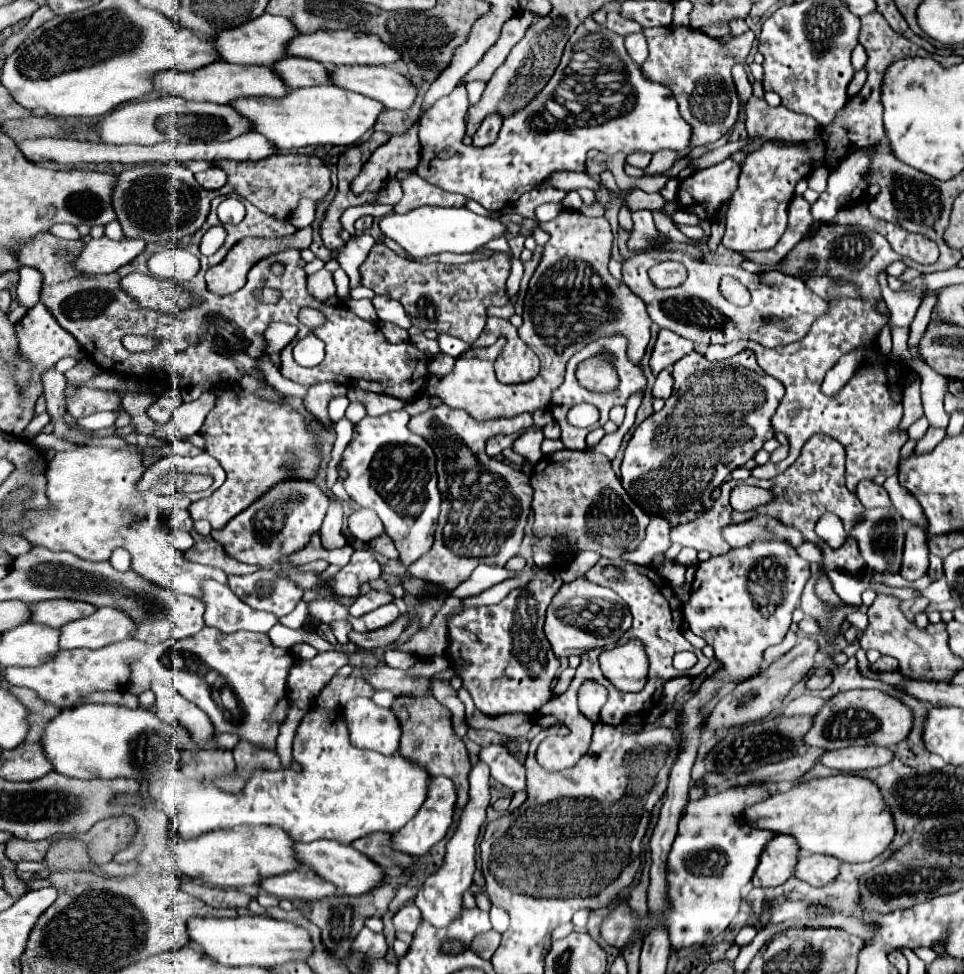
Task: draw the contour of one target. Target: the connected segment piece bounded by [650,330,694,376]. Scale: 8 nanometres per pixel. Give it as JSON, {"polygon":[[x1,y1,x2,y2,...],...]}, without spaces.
{"polygon":[[660,330,652,358,650,358,650,368,658,376,662,370,672,368,680,358,684,358,690,352,694,352,694,342,670,330]]}

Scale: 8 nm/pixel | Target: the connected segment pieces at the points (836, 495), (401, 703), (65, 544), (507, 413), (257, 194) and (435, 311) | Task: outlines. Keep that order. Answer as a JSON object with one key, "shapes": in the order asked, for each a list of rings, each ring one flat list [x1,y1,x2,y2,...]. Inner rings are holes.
{"shapes":[[[816,434,816,436,812,436,802,446,800,458,784,474,778,474,772,480,756,480,756,478,750,476,748,480,744,480,744,484,772,490,778,496,768,506,758,508,758,512,768,514,768,516,776,518,778,522,800,530,806,542,814,542,814,544,818,544,822,548,822,556,824,556,822,560,834,560,836,566,846,564,848,570,850,570,850,574,858,574,860,570,864,570,864,560,860,558,860,550,858,550,856,538,850,536,848,542,840,550,830,550,828,546,820,544,818,538,816,538,816,534,814,534,814,526,816,526,818,518,824,512,832,512,832,514,840,516,842,522,844,522,844,528,848,532,856,526,856,522,860,522,860,516,865,508,856,494,850,492,845,485,845,459,845,448,841,443,834,441,833,438,826,436,826,434],[852,564,858,564,858,566,852,568]],[[400,696,392,704,392,710,398,716,398,722,402,726,402,738,400,738,400,754,414,760,416,764,424,766,434,776,446,776,456,784,458,790,458,802,456,802,456,816,464,810,468,796,468,774,470,774,470,756,464,746,464,742,454,734,452,730,452,714,448,708,444,708,440,702,436,702,434,696,428,698,406,698]],[[76,446,70,452,56,452,54,460,48,464,46,470,46,496,50,500,48,510,24,510,24,530,22,536,32,542,46,546,50,550,66,550,76,554,82,560,102,562,108,560,114,548,126,548,132,556,132,570,140,574,144,580,154,582,164,588,172,588,180,594,190,594,200,598,200,580,214,578,222,584,226,584,226,574,222,570,216,570,212,566,202,566,188,562,184,558,184,552,170,546,162,528,160,516,146,518,142,512,144,502,140,492,136,490,136,482,144,474,142,466,142,454,138,450,130,448,110,448,110,446]],[[564,210,558,218,546,222,544,230,550,234,550,242,544,248,542,260,530,280,524,300,524,310,542,310,542,338,536,334,536,344,536,340,526,336,526,344,536,356,540,356,540,376,524,384,500,384,494,374,494,360,507,342,500,337,492,346,470,348,456,358,452,374,440,380,430,378,426,384,426,392,430,396,440,396,444,404,466,410,476,420,514,418,524,412,532,414,540,408,548,408,552,392,564,382,568,360,594,340,622,334,628,340,628,358,636,366,646,352,652,318,648,316,642,298,636,298,628,286,608,272,614,242,608,220,586,218,576,210]],[[278,154,270,156,260,162,230,162,222,160,218,162,222,170,228,174,228,184,234,184,234,192,252,202,258,210,262,210,268,216,286,220,296,210,296,204,302,198,320,200,328,194,332,186,332,172,324,164,322,158,314,154]],[[374,244,362,264,362,286,374,290,376,294,396,298,418,330,434,330,474,344,486,326,486,310,490,306,504,306,508,302,508,274,510,260,508,254,502,252,496,252,488,260,448,266,410,262,406,258,400,258,386,244]]]}

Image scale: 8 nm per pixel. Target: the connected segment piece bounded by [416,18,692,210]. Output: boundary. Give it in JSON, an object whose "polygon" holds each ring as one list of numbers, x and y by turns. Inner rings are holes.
{"polygon":[[586,18,576,32,570,36,562,60,548,80,544,90,536,94,522,110,514,112,512,116,504,118,502,130,492,146,476,148,464,146,462,138,466,131,466,118,469,108,466,84,458,84,452,94,436,100,422,116,418,126,418,140,420,140,420,164,416,166,416,174,426,178,426,182,446,190,464,194,466,198,476,200,488,210,500,210,512,206,526,190,542,184,554,172,582,172,588,150,596,148,608,156,616,152,632,154,632,152,650,152,656,154,658,150,674,150,682,152,690,144,692,128,680,116,678,104,672,92,656,82,648,82,640,74,640,66,630,60,624,48,624,38,610,32,608,28,596,24,592,18]]}

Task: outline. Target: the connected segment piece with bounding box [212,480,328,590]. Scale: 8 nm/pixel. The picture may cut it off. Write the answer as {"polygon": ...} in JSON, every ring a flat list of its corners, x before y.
{"polygon":[[314,480,278,482,276,486,272,486,272,490,268,490,268,494,264,494,264,498,258,498,256,502,252,502,252,506,248,506,248,510,232,518,228,526,220,530,212,530,212,538,224,546,228,556,240,562,258,564,264,570,290,572,292,578,306,590,318,582,320,574,294,572,296,570,294,566,280,566,280,558,294,554,308,544,310,536,320,530,326,508,328,508,328,498]]}

